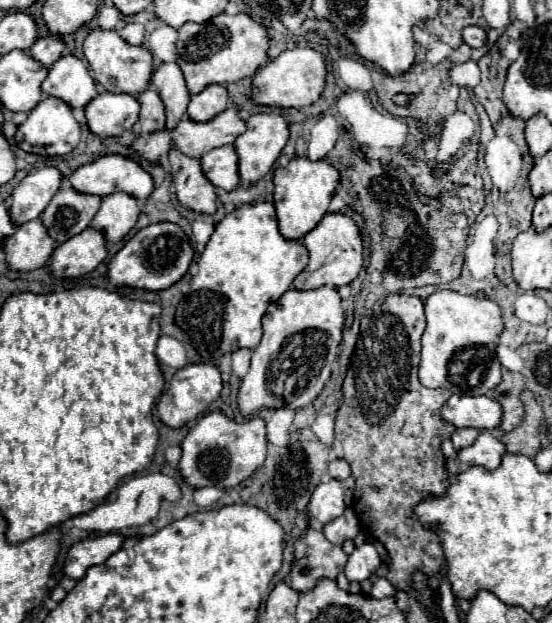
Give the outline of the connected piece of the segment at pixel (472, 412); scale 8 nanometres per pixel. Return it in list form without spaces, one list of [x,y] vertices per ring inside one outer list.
[[[451,396],[445,402],[445,406],[441,408],[441,418],[445,422],[453,424],[455,428],[471,426],[471,428],[487,428],[487,430],[493,430],[501,422],[501,404],[495,402],[489,396]]]

